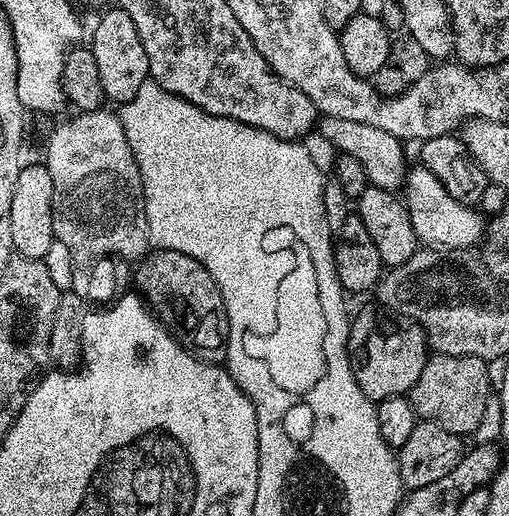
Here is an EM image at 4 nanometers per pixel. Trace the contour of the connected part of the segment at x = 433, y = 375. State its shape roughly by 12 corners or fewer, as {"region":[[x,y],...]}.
{"region":[[432,355],[416,417],[470,437],[493,399],[481,358]]}

